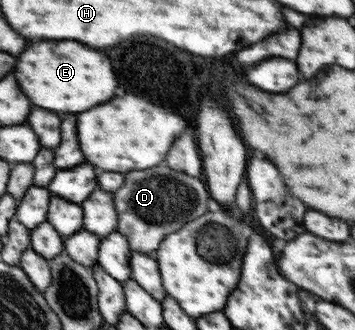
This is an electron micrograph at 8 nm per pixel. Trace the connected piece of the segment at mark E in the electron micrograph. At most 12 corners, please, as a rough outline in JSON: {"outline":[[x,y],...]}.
{"outline":[[80,41],[30,47],[16,75],[38,107],[90,111],[118,87]]}

